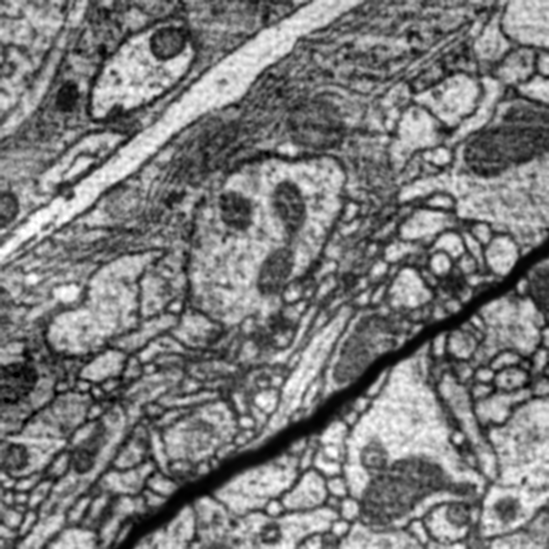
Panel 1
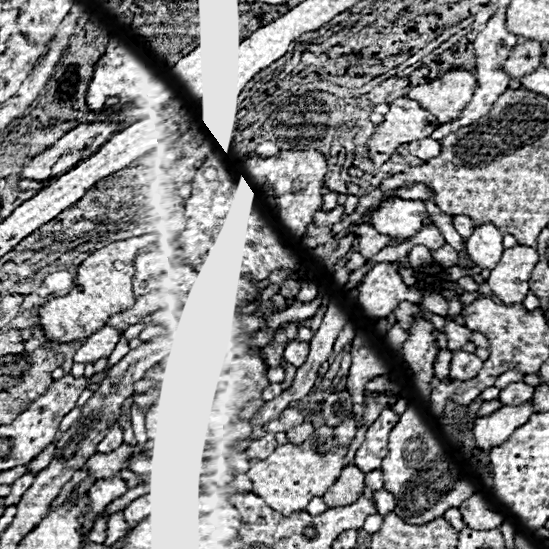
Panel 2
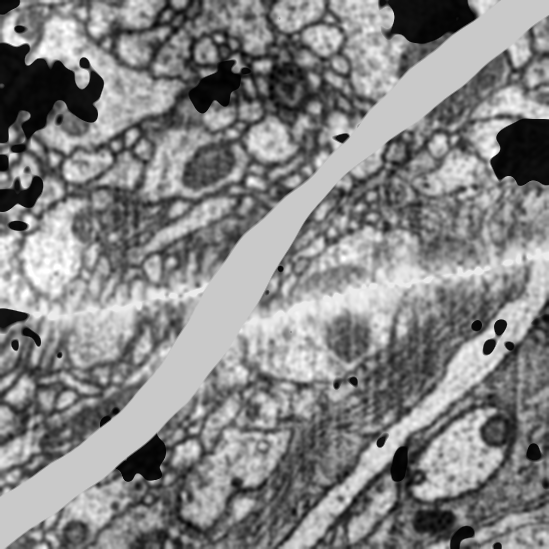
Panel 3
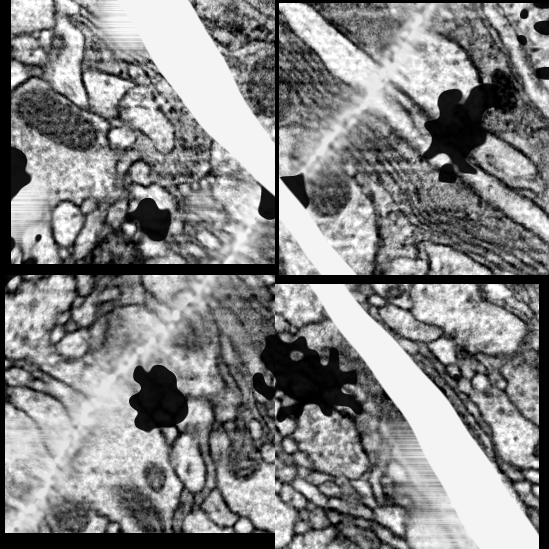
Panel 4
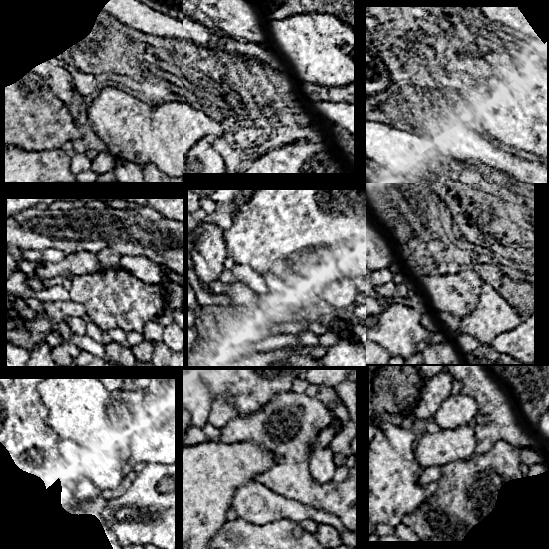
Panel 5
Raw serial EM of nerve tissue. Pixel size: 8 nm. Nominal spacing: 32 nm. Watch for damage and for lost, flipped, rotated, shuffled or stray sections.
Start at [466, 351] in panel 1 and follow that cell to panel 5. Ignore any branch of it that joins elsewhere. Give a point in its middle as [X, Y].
[322, 469]

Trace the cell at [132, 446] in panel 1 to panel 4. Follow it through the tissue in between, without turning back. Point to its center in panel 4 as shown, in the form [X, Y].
[394, 470]

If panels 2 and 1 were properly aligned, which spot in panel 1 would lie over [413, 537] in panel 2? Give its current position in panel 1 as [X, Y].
[381, 546]

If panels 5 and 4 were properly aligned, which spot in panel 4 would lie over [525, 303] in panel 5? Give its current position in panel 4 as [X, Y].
[95, 61]

